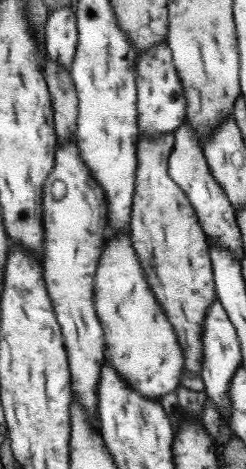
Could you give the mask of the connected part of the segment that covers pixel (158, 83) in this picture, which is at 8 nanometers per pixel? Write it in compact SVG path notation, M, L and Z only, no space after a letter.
M167 40L147 50L146 55L139 58L138 69L140 132L152 137L160 133L176 132L178 127L187 120L188 95Z

